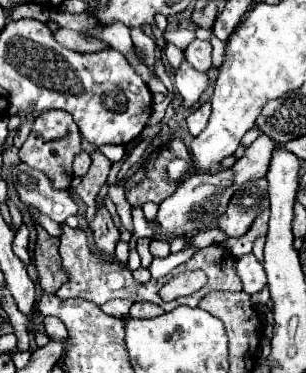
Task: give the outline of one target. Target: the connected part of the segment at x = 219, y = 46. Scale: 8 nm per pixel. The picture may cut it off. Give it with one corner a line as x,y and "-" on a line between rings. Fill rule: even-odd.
211,34
211,44
213,44
213,66
221,66
223,62
223,50
225,50
225,42
221,42
219,38
215,38

